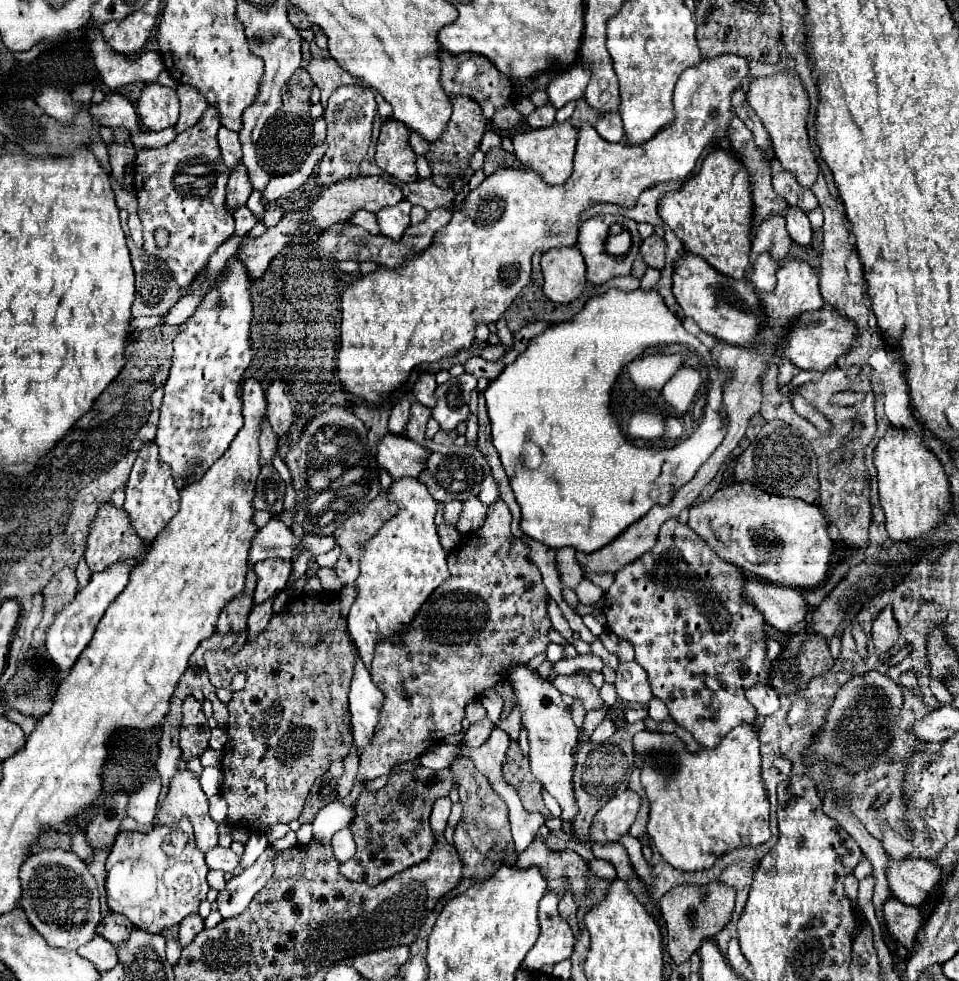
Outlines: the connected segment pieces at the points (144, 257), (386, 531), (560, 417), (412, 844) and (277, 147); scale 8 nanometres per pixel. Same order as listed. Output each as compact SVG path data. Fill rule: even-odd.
M136 247L130 249L130 255L136 271L136 299L132 305L134 317L166 315L180 297L190 293L190 289L202 287L208 275L206 269L200 269L200 275L196 277L196 281L192 281L192 285L188 285L188 289L176 289L170 269L164 265L164 261L160 261L158 257L152 259L152 255Z
M404 477L392 483L388 497L398 503L400 511L364 545L364 553L360 557L360 577L356 579L358 597L348 613L348 633L368 671L376 645L390 641L402 631L402 627L410 625L422 603L450 577L446 553L438 541L434 525L436 501L428 489L418 479Z
M608 289L606 293L588 299L574 319L556 323L548 327L548 331L536 335L526 351L486 387L484 397L492 425L492 443L522 509L520 529L524 535L552 549L568 545L576 551L592 553L614 541L654 505L668 505L674 493L696 475L722 443L726 433L722 409L708 409L708 419L700 423L688 439L664 449L636 447L610 413L610 391L622 369L638 359L646 347L658 343L684 343L696 349L706 365L710 361L708 349L682 327L682 321L664 305L658 291Z
M416 765L414 771L390 775L386 785L378 791L362 789L356 801L356 817L350 825L358 849L350 861L340 865L340 873L348 881L378 885L402 869L428 859L434 845L434 835L428 823L430 811L434 801L446 797L452 787L456 787L456 781L450 769L432 771Z
M306 69L294 71L294 75L288 79L288 85L284 85L284 101L278 109L276 117L264 125L264 133L258 141L258 161L260 165L272 173L292 173L298 169L298 165L306 159L310 149L314 147L314 135L312 135L312 117L310 117L310 91L312 91L312 79Z

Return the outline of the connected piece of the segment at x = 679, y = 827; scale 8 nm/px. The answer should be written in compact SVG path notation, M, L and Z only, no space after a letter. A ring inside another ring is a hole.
M752 725L734 727L718 747L700 749L700 753L692 755L686 751L684 743L676 735L640 731L634 735L634 751L642 759L642 787L650 801L648 825L646 831L652 837L658 853L680 871L704 871L710 869L724 853L742 847L758 847L768 843L770 827L768 827L768 795L764 791L760 779L760 741L758 731ZM658 757L674 759L672 773L662 773L656 765Z

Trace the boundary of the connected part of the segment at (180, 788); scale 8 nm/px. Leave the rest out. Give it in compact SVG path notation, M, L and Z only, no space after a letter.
M180 767L180 771L174 775L168 795L158 811L156 823L172 825L180 821L182 815L190 817L194 825L196 845L202 853L218 845L218 825L208 815L208 797L204 795L200 781L186 767Z

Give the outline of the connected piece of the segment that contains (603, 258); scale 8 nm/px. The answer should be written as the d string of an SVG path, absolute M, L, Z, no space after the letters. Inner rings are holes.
M596 215L596 217L588 219L588 221L584 221L582 227L580 227L580 235L578 235L578 249L582 251L584 261L586 261L586 267L588 267L588 271L586 271L586 279L588 279L590 283L594 283L594 285L602 285L602 283L610 281L612 277L630 275L630 267L632 267L634 257L638 255L640 243L642 243L642 239L640 239L640 235L638 235L636 221L626 219L626 217L622 217L622 215ZM612 225L618 225L618 227L626 229L626 231L632 235L632 247L630 247L630 251L628 251L626 255L616 257L616 255L610 255L610 253L606 251L606 239L610 237L610 229L612 229Z

